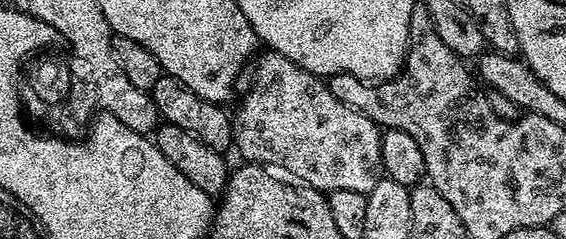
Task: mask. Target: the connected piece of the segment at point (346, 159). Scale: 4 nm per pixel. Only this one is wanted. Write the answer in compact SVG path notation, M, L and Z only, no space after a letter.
M271 50L261 51L255 64L252 85L236 112L234 108L235 151L240 151L245 161L273 169L285 168L289 177L325 194L338 190L358 190L366 194L374 190L384 176L380 125L358 110L342 106L342 102L330 94L327 83L321 77L302 70L302 66L290 62L290 58L282 54Z

